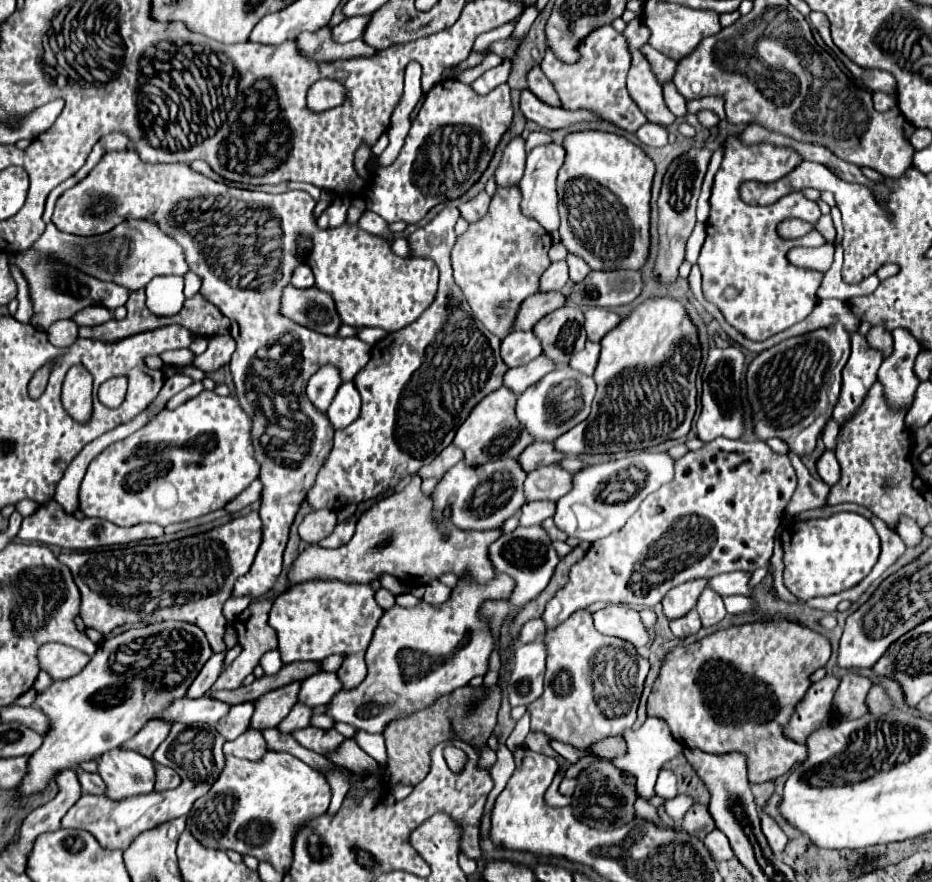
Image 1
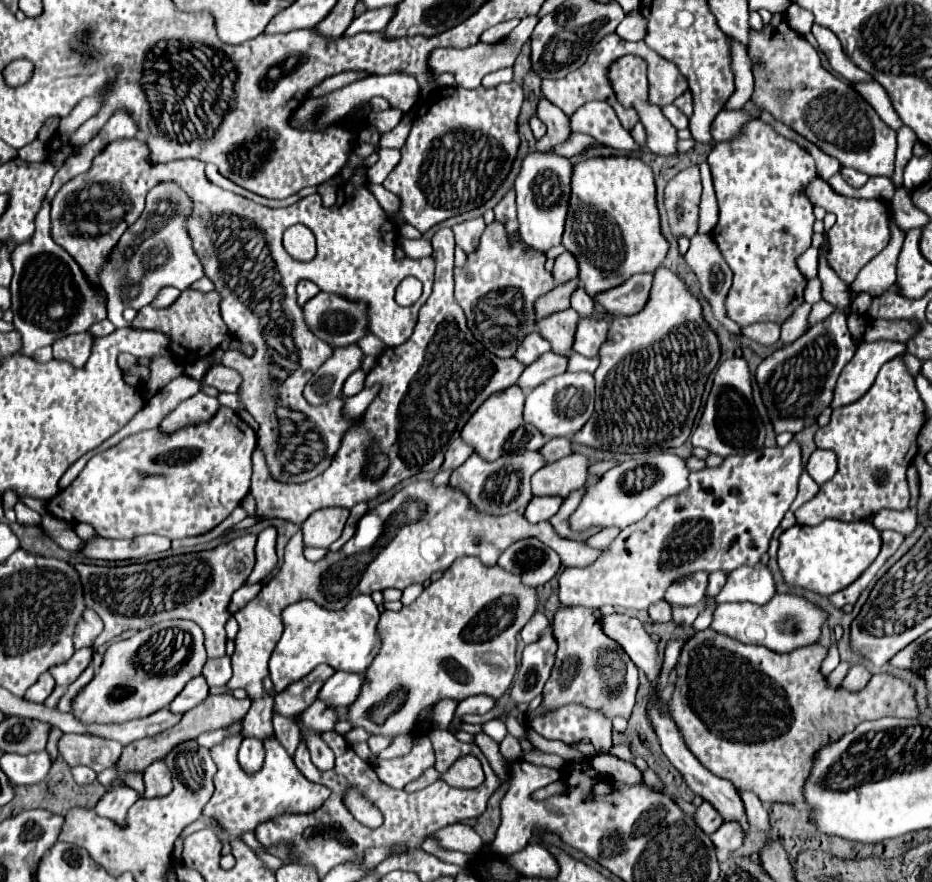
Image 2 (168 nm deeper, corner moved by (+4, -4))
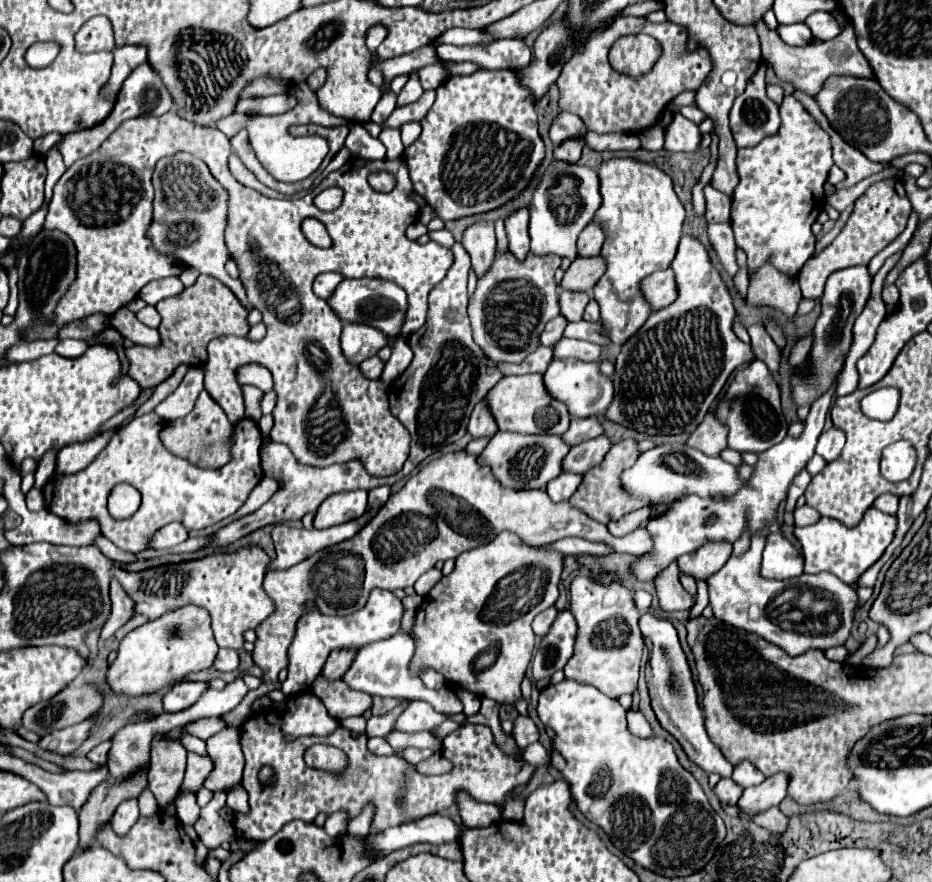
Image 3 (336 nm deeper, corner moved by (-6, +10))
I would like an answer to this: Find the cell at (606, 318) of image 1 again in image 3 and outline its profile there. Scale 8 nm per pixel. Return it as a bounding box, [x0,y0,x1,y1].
[563,320,609,346]

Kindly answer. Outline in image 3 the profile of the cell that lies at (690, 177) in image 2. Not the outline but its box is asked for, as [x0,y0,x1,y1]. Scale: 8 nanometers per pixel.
[705,184,731,222]

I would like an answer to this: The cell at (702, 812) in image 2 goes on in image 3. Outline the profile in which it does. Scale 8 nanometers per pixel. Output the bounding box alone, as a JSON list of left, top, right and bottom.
[715,778,743,806]

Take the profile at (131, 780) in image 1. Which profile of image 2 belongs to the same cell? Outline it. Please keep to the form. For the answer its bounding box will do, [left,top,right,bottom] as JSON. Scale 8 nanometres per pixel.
[95,784,141,824]

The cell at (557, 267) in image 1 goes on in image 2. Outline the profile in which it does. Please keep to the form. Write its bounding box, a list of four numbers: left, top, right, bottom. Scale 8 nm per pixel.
[553,252,579,284]

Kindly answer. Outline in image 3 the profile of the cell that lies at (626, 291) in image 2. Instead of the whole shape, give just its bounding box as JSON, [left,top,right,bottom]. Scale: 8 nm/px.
[641,268,677,310]

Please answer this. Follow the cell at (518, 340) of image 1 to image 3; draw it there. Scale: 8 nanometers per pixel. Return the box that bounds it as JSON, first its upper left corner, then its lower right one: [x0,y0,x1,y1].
[541,314,569,346]

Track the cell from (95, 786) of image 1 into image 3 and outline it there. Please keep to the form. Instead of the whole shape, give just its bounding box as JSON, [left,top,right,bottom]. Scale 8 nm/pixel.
[87,740,111,764]

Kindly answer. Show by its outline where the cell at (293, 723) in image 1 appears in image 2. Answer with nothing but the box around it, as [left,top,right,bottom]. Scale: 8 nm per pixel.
[299,700,337,732]

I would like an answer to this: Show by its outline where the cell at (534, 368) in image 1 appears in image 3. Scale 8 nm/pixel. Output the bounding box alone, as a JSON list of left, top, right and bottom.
[555,338,601,362]

